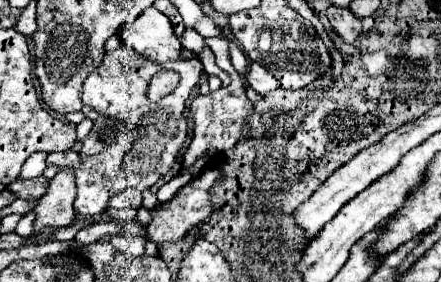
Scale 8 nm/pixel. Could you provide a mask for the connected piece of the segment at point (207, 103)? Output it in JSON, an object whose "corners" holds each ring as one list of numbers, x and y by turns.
{"corners":[[237,71,229,75,231,75,229,87,221,87,217,91,211,91,209,95,199,95,191,103,191,119,195,123,195,131,183,157,183,165,181,165,183,169,187,169,189,165,193,165,195,159,201,159,205,155,213,159,213,155,219,155,225,149,231,149,241,137,249,137,249,127,245,125,245,117,249,117,249,113,253,111,253,103,245,95,241,75]]}

